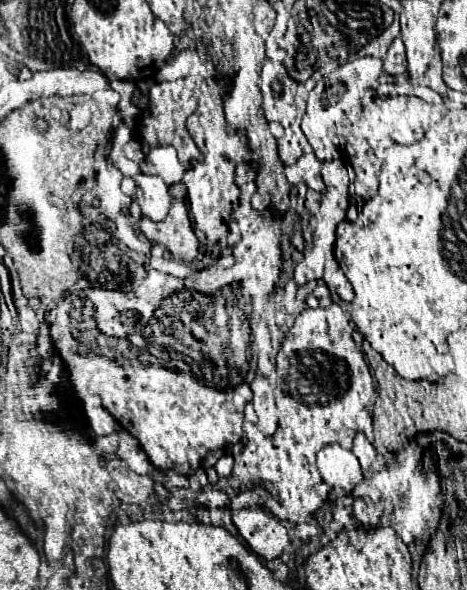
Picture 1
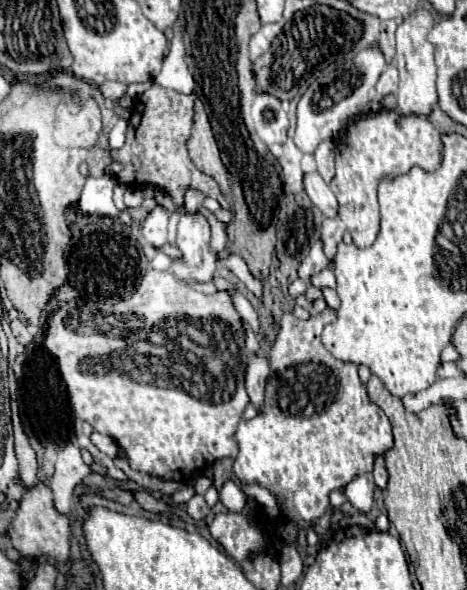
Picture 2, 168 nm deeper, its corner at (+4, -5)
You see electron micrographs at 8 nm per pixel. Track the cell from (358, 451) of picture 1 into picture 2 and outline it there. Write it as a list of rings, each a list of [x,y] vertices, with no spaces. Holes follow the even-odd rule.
[[[372,472],[356,476],[344,488],[344,494],[348,496],[348,500],[352,502],[354,508],[358,508],[360,512],[368,512],[372,508],[372,496],[374,496],[374,478],[372,478]]]

